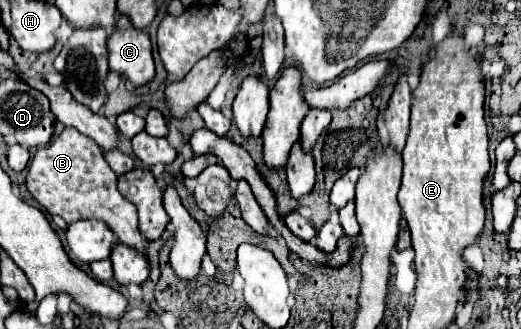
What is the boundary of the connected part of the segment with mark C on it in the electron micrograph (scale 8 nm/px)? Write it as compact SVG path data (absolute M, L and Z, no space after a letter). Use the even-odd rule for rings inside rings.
M127 16L117 20L117 26L107 40L107 48L109 68L123 76L133 88L145 86L155 78L149 34L135 30Z

